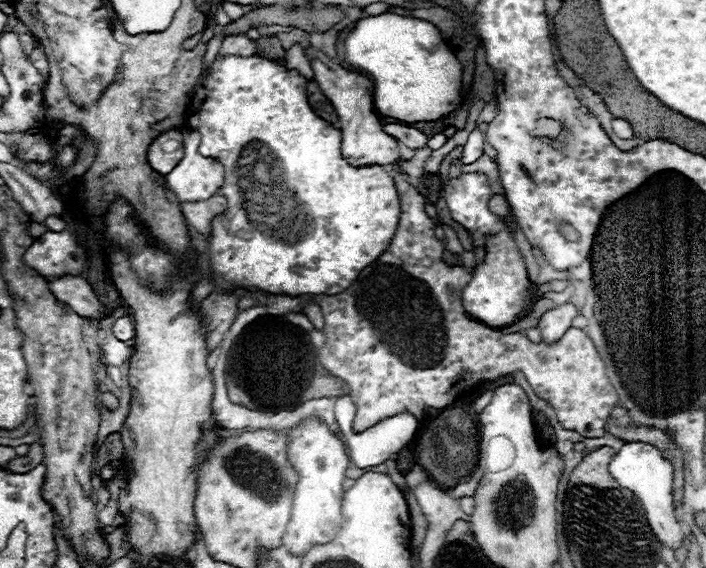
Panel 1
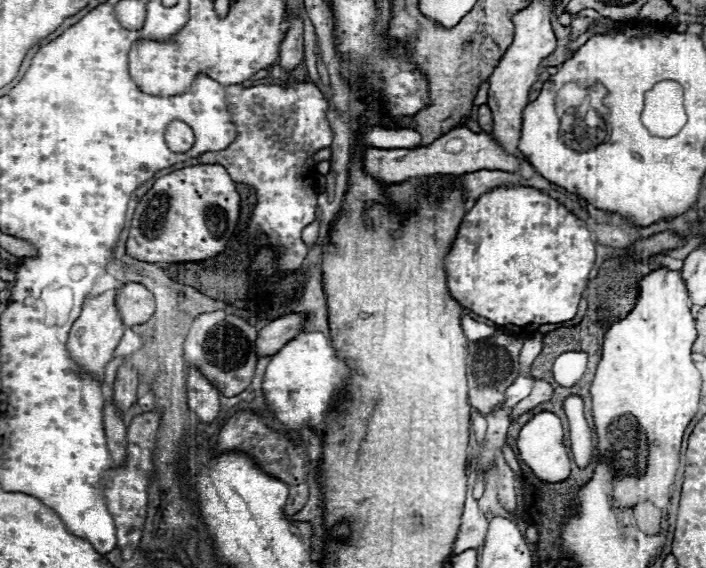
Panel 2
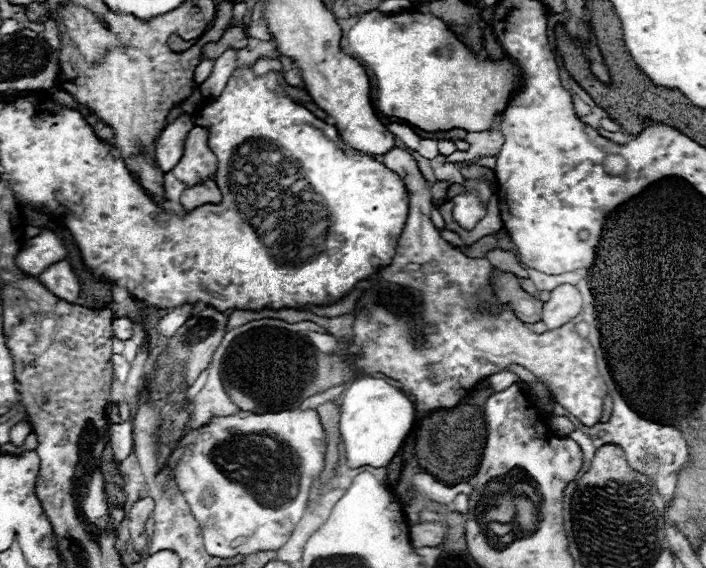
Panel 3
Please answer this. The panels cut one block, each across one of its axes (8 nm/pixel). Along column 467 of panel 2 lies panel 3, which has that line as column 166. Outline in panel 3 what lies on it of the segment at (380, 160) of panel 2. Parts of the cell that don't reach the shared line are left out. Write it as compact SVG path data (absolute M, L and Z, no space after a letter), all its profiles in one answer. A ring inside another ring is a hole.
M182 114L162 130L160 140L156 144L156 162L162 172L170 172L178 164L184 154L186 136L194 126L194 118L190 114Z

